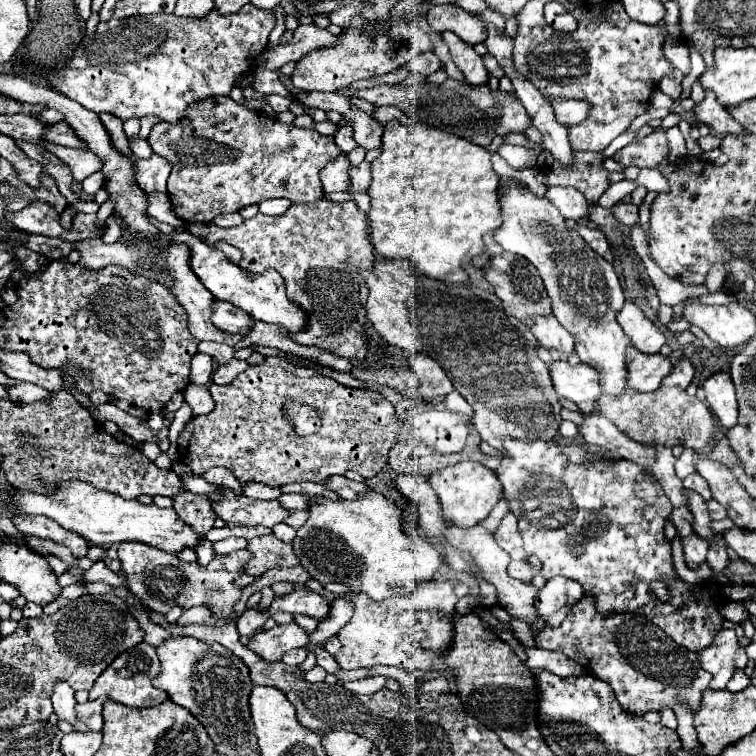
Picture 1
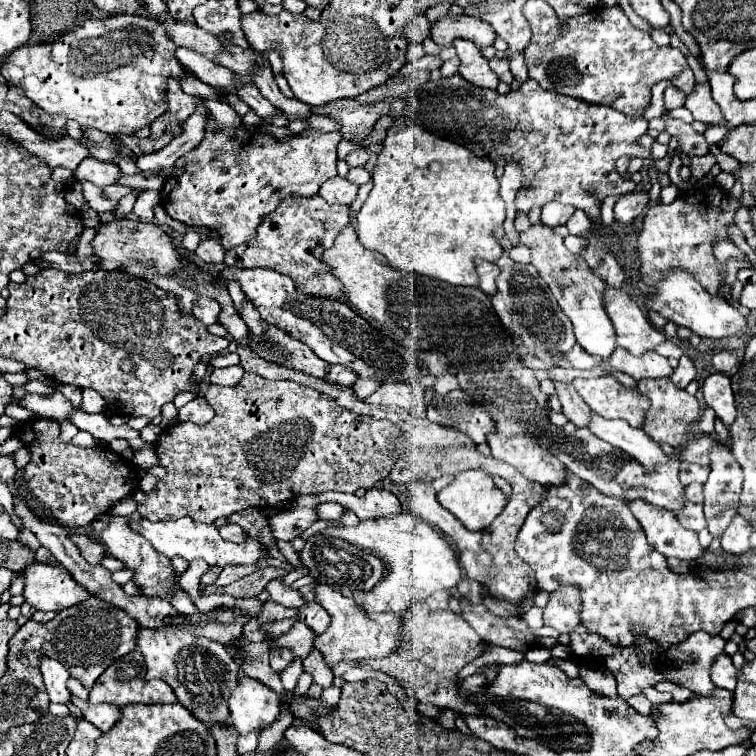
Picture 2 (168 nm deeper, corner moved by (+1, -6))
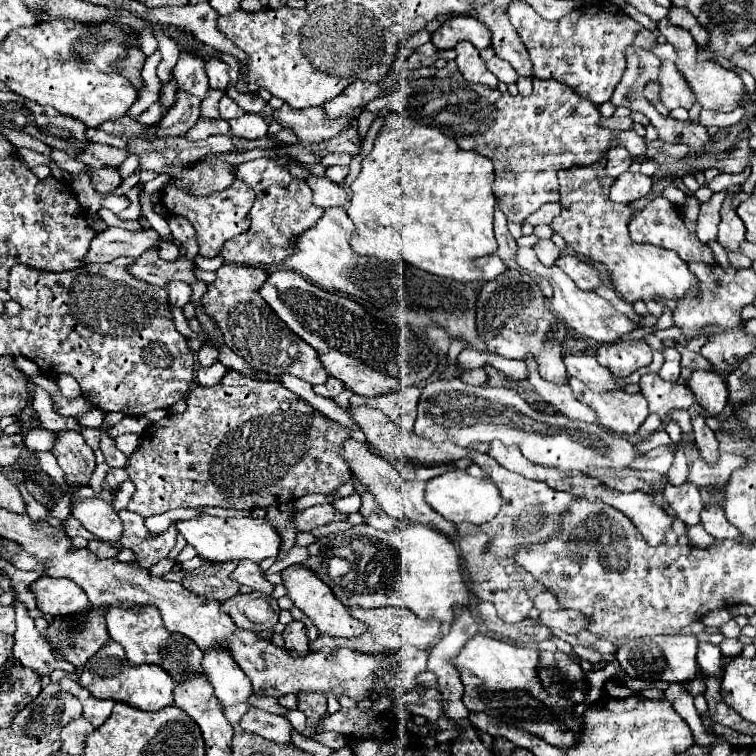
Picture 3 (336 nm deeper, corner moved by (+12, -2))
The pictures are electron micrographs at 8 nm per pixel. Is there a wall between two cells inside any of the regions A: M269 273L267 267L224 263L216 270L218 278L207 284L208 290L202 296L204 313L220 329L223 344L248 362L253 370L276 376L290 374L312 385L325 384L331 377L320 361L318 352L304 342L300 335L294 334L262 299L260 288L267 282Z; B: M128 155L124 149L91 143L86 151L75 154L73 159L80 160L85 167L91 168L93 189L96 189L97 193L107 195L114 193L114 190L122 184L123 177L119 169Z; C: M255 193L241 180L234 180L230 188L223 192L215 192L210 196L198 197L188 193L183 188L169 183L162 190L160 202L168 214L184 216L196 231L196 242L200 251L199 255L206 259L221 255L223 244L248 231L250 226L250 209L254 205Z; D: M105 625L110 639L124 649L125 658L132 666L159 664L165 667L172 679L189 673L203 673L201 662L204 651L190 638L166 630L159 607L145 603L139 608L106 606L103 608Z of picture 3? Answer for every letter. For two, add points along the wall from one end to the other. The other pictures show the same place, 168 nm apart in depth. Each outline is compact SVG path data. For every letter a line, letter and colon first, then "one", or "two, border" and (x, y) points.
A: one
B: two, border (91, 169), (99, 167), (118, 169)
C: one
D: one

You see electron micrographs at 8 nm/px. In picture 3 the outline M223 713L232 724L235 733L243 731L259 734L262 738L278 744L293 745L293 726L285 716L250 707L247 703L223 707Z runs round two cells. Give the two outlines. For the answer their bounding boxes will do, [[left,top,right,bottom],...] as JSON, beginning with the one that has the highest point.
[[223,703,250,733],[237,707,293,745]]

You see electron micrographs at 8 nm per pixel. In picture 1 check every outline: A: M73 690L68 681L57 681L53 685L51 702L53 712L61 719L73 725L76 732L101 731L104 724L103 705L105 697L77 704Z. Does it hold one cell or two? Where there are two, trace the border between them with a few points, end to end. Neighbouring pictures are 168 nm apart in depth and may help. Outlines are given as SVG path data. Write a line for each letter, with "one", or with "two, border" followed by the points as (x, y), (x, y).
A: two, border (76, 702), (74, 706), (76, 716), (88, 729)

